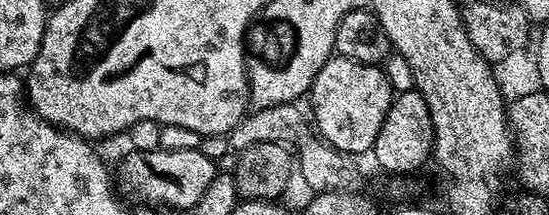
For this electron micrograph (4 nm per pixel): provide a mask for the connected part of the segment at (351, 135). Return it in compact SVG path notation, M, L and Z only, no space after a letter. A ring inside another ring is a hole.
M333 57L318 69L312 82L310 100L315 130L324 142L345 156L371 152L378 129L390 109L394 90L379 66Z

